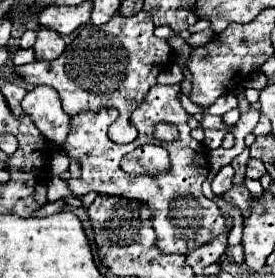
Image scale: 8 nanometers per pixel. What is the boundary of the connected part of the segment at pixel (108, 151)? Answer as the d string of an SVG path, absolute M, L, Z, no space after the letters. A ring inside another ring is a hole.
M154 84L142 104L132 112L130 122L138 126L138 138L130 144L114 144L106 130L108 126L118 118L118 112L114 108L102 108L100 112L82 112L80 116L70 118L70 132L62 146L64 154L70 158L70 178L68 188L76 196L84 196L88 192L98 194L112 194L112 196L124 196L144 202L152 214L154 214L154 230L158 234L156 246L170 254L190 254L198 246L210 242L214 236L222 234L226 230L224 218L220 216L220 210L216 202L204 198L202 194L202 182L208 178L210 164L208 164L208 148L200 142L196 142L190 136L188 126L188 112L180 104L180 84L164 86ZM154 116L160 116L160 122L174 124L178 128L178 138L174 142L160 142L172 160L172 168L166 174L160 176L128 176L120 170L120 160L134 148L142 144L154 142Z

